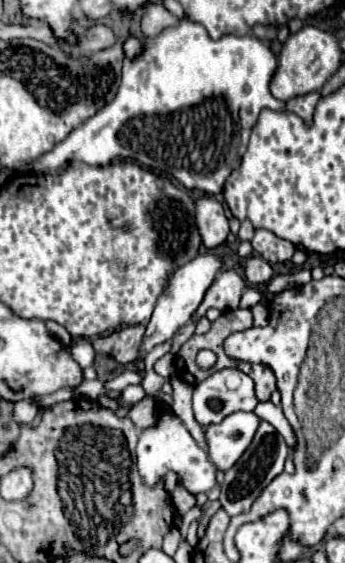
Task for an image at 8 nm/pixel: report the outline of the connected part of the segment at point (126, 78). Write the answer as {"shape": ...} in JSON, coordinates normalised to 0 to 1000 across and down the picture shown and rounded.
{"shape":[[[530,32],[519,46],[484,50],[449,67],[414,67],[414,92],[386,107],[357,107],[357,142],[328,181],[223,224],[148,270],[78,295],[78,306],[171,309],[206,284],[304,295],[328,284],[380,281],[438,302],[501,313],[548,337],[571,334],[623,348],[646,341],[664,306],[675,306],[675,298],[699,288],[751,199],[762,192],[786,192],[797,199],[826,195],[826,181],[803,178],[780,163],[780,146],[797,124],[803,103],[751,67],[664,60],[635,71],[612,71],[583,43]]]}

